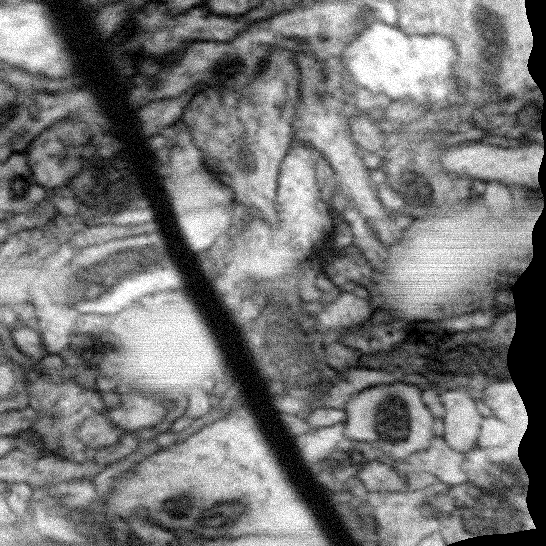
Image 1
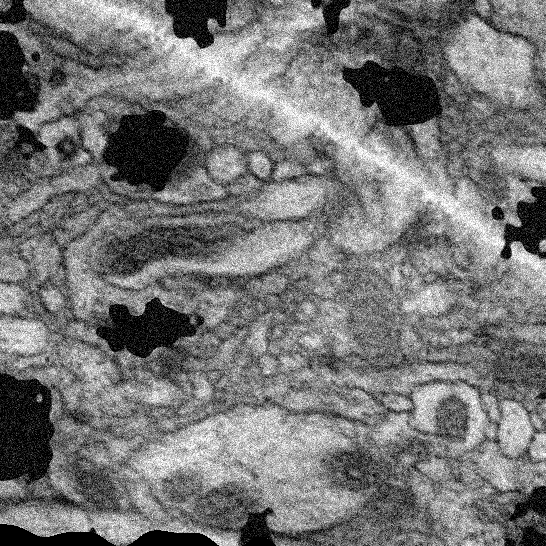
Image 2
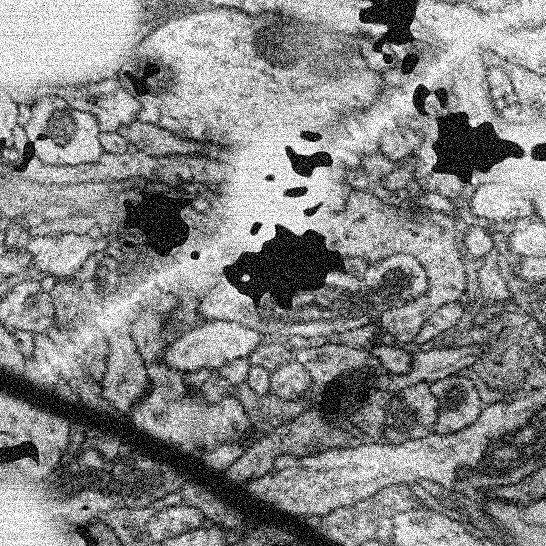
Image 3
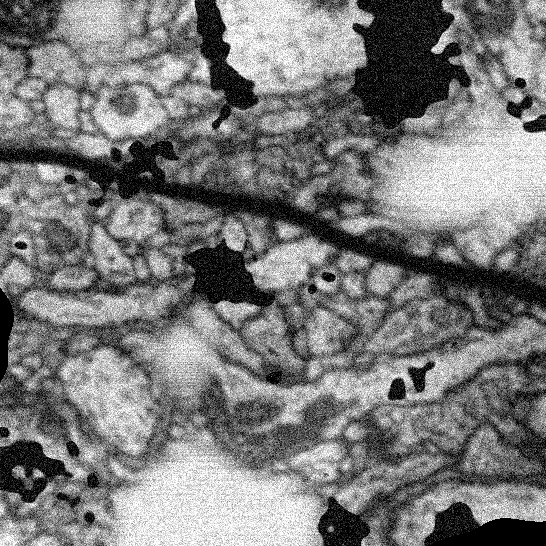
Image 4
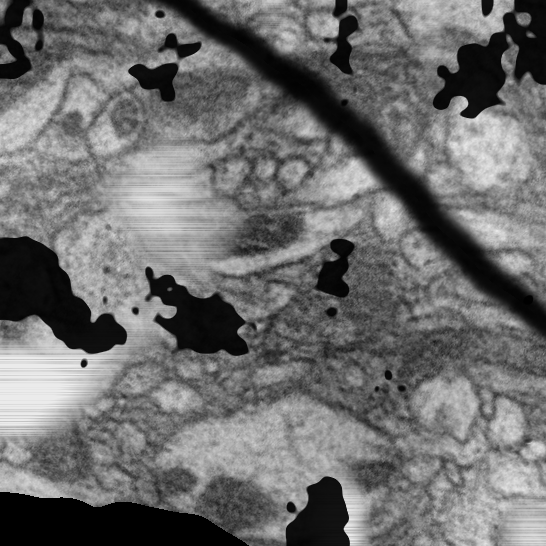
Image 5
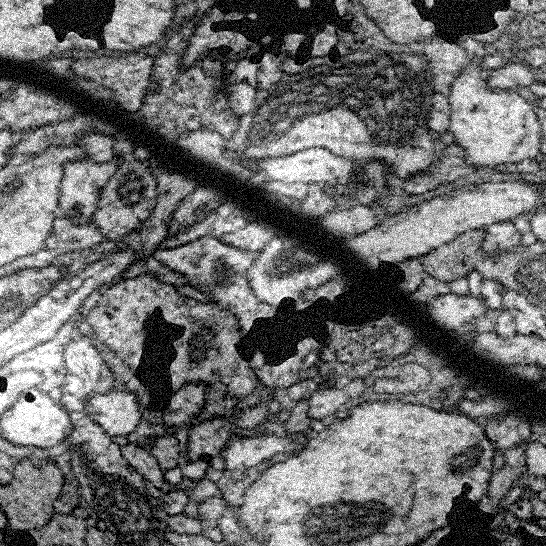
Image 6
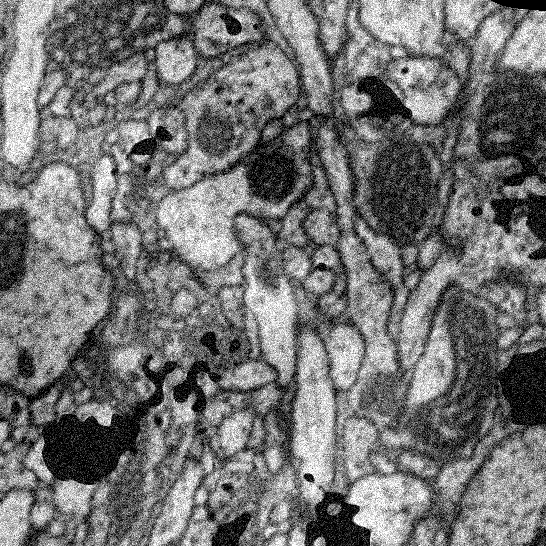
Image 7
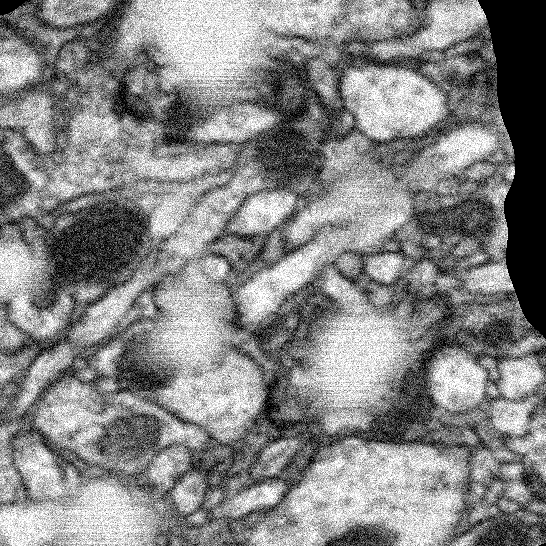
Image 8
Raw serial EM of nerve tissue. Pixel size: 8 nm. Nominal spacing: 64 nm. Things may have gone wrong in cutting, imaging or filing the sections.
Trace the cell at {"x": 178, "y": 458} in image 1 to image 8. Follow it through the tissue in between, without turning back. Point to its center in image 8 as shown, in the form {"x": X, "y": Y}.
{"x": 363, "y": 509}

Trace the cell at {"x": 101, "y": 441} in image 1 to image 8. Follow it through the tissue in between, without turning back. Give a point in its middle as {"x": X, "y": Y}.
{"x": 188, "y": 496}

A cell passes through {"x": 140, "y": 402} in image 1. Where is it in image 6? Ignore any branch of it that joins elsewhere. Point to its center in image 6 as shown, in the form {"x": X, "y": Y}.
{"x": 238, "y": 454}

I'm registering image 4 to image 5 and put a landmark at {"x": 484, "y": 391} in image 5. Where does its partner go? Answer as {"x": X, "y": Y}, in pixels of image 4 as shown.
{"x": 92, "y": 133}

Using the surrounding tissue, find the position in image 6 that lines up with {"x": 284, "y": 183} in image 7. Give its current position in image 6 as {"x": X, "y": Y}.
{"x": 226, "y": 260}

